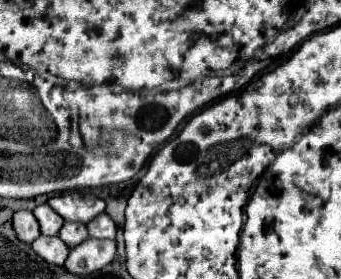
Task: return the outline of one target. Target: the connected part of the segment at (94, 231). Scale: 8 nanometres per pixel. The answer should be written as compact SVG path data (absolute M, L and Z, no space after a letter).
M105 212L95 216L95 220L91 220L87 224L87 229L89 233L88 238L111 238L111 240L115 240L115 232L117 232L115 222Z

